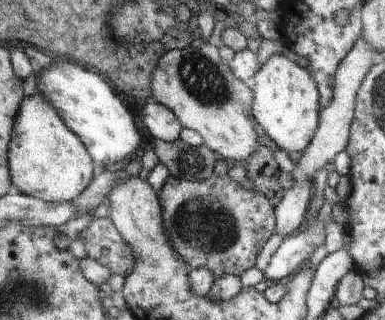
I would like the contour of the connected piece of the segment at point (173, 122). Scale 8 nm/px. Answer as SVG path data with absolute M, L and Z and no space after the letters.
M158 102L144 107L144 125L158 140L173 142L179 139L183 126L168 107Z

